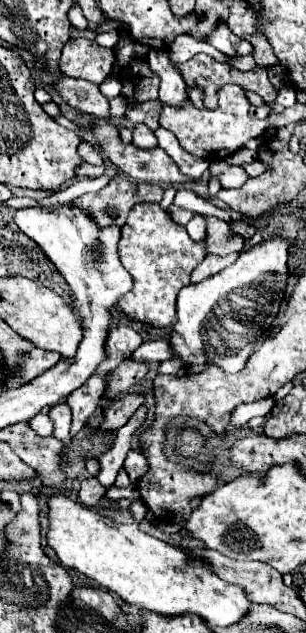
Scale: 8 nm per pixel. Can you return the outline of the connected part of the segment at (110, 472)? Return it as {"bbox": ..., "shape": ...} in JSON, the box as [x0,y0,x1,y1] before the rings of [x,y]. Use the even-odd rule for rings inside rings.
{"bbox":[98,404,148,488],"shape":[[[142,404],[133,414],[126,426],[117,430],[117,438],[110,452],[104,452],[98,462],[100,462],[100,472],[98,472],[98,480],[108,488],[114,484],[118,470],[122,468],[122,462],[126,458],[126,454],[131,448],[131,441],[134,433],[143,425],[146,419],[148,409]]]}

